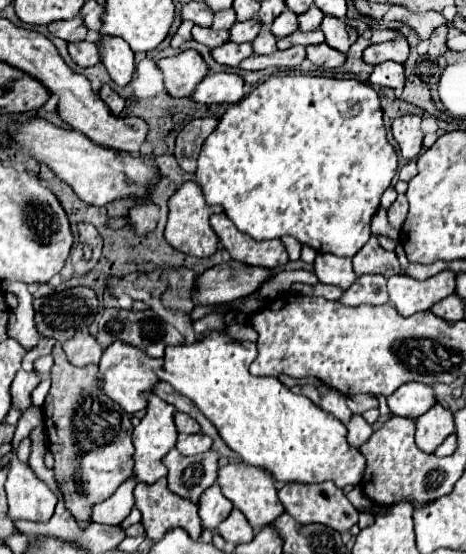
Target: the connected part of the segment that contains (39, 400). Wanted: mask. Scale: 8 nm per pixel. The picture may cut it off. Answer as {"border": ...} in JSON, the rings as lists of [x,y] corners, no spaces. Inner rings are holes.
{"border":[[[43,377],[43,381],[35,387],[35,391],[33,391],[33,405],[35,407],[41,407],[43,405],[43,401],[45,401],[45,397],[47,397],[47,393],[49,393],[49,387],[51,387],[51,379],[49,377]]]}

